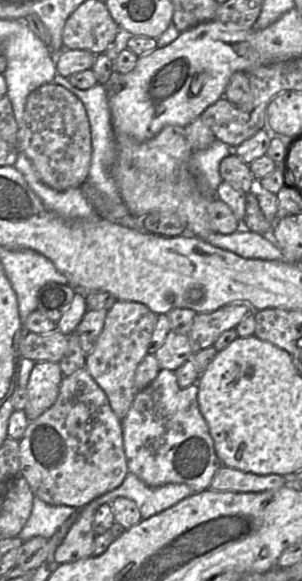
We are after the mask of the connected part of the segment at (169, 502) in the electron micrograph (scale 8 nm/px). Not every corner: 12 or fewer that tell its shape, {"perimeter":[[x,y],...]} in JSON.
{"perimeter":[[128,472],[109,499],[133,500],[142,519],[193,493],[181,483],[151,487]]}

